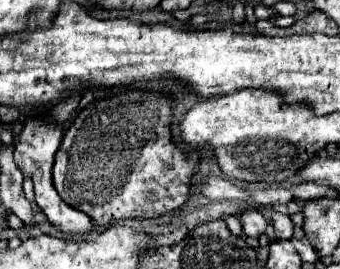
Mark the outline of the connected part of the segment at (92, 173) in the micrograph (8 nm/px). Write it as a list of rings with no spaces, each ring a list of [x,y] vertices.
[[[148,90],[122,92],[88,104],[66,130],[54,158],[54,186],[60,198],[80,208],[80,212],[88,214],[98,226],[110,226],[126,218],[152,218],[182,206],[188,196],[190,176],[196,172],[198,154],[190,152],[186,158],[184,150],[172,144],[168,130],[170,108],[172,104],[162,94]]]

